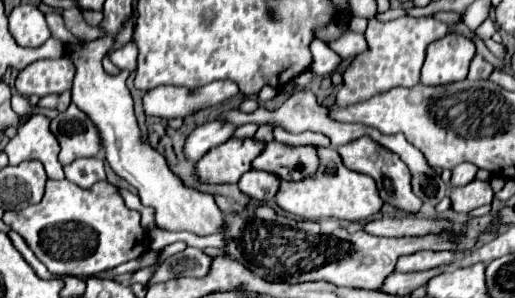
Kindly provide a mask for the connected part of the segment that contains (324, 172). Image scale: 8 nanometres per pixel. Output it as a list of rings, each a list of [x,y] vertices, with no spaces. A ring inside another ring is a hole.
[[[318,148],[320,150],[320,168],[316,178],[308,178],[302,182],[284,182],[276,194],[276,202],[282,210],[300,216],[300,218],[338,218],[338,220],[366,220],[380,212],[382,198],[378,196],[376,184],[366,174],[352,172],[344,168],[340,154],[334,148]]]

